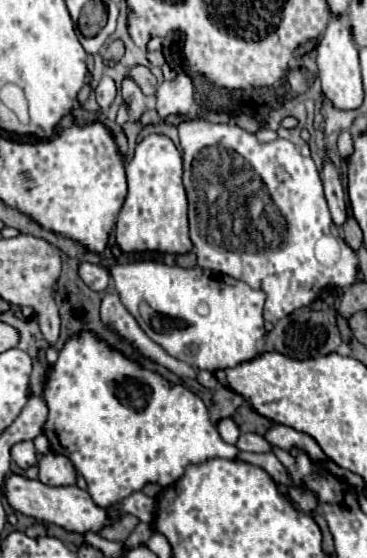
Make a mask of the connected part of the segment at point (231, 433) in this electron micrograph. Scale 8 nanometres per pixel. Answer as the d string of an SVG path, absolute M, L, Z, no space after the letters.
M224 418L224 420L218 424L218 432L220 432L222 440L228 442L228 444L236 444L238 438L240 438L240 430L238 430L238 426L232 422L232 418Z

